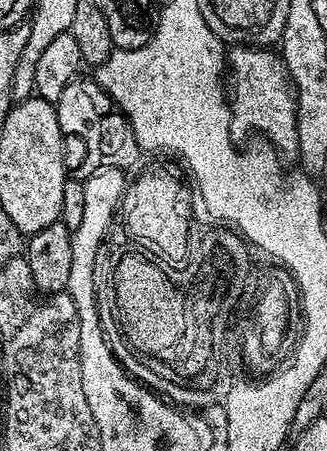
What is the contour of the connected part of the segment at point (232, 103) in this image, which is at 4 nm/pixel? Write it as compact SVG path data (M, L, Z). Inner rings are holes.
M235 45L228 50L227 53L227 65L231 70L231 77L233 73L233 85L228 86L227 100L229 102L229 111L231 114L231 125L234 130L237 129L258 129L262 133L260 135L266 142L271 144L274 149L280 151L282 154L290 153L290 155L296 154L297 144L299 143L299 131L297 130L297 95L290 82L288 73L285 72L285 63L281 59L280 52L274 51L269 47L258 47L256 45Z

